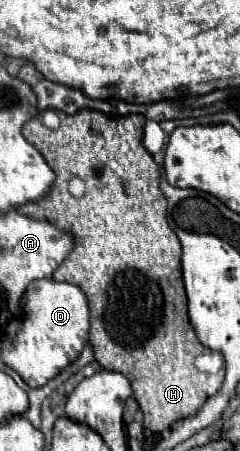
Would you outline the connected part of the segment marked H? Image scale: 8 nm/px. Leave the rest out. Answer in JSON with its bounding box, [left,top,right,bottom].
[16,108,224,432]

